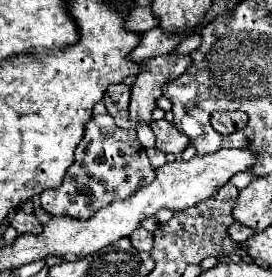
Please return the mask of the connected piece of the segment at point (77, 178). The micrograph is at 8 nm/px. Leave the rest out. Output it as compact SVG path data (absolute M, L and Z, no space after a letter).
M109 114L93 116L85 126L85 136L75 150L75 162L69 166L63 184L41 194L41 208L51 216L87 220L111 202L133 196L153 178L155 170L149 164L145 148L139 144L135 130L119 128Z

